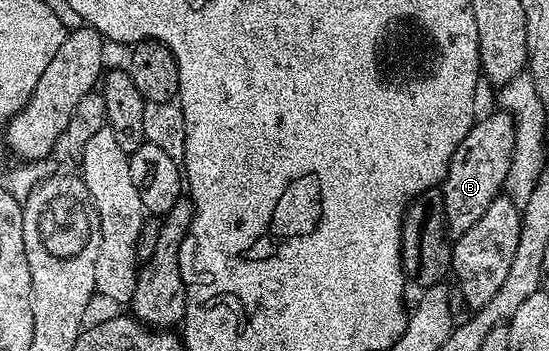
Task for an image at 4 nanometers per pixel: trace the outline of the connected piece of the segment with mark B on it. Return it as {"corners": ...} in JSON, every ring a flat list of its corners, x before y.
{"corners":[[503,110,477,119,464,140,460,140,456,152,452,152,446,177,440,183,447,234,457,236,468,232,468,228,488,212,488,204,503,193,512,168,514,144,514,117]]}

